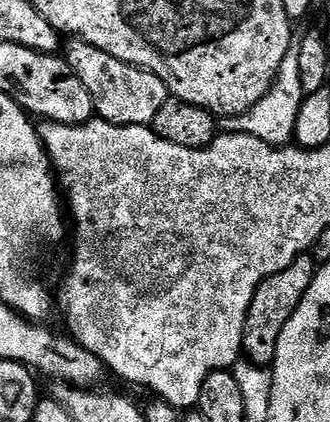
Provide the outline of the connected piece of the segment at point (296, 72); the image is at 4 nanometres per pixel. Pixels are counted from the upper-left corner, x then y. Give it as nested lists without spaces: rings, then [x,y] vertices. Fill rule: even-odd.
[[[308,19],[296,21],[294,23],[291,45],[288,46],[287,55],[283,58],[283,63],[279,66],[279,74],[272,83],[271,90],[267,92],[255,104],[255,106],[241,116],[227,116],[218,119],[218,129],[231,133],[247,133],[261,141],[267,142],[273,147],[286,147],[293,139],[296,130],[296,122],[307,93],[303,90],[300,81],[300,47],[307,38],[307,34],[312,28],[312,23]]]

